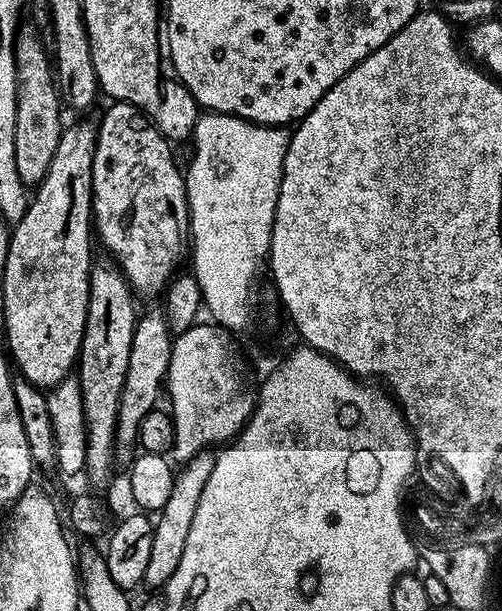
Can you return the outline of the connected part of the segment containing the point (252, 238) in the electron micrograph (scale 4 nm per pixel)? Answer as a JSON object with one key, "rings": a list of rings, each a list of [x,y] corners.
{"rings":[[[212,111],[202,112],[193,128],[193,158],[189,161],[189,173],[187,169],[184,174],[189,204],[191,267],[205,267],[205,277],[211,277],[211,283],[223,283],[223,305],[231,301],[239,303],[239,299],[231,299],[231,291],[250,291],[257,285],[255,277],[259,267],[262,268],[268,258],[290,136],[290,130],[285,127],[256,125],[254,121],[245,121],[229,113]]]}

